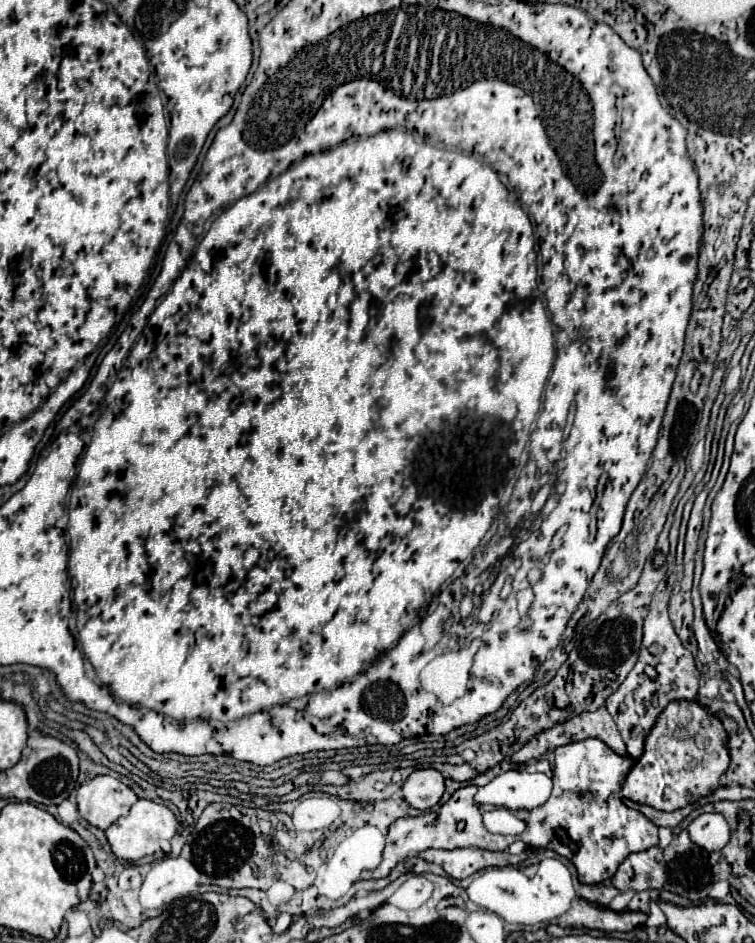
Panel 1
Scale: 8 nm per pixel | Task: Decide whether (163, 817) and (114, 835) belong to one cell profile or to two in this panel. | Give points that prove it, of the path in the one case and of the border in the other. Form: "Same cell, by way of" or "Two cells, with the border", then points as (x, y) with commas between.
Same cell, by way of (138, 828)

